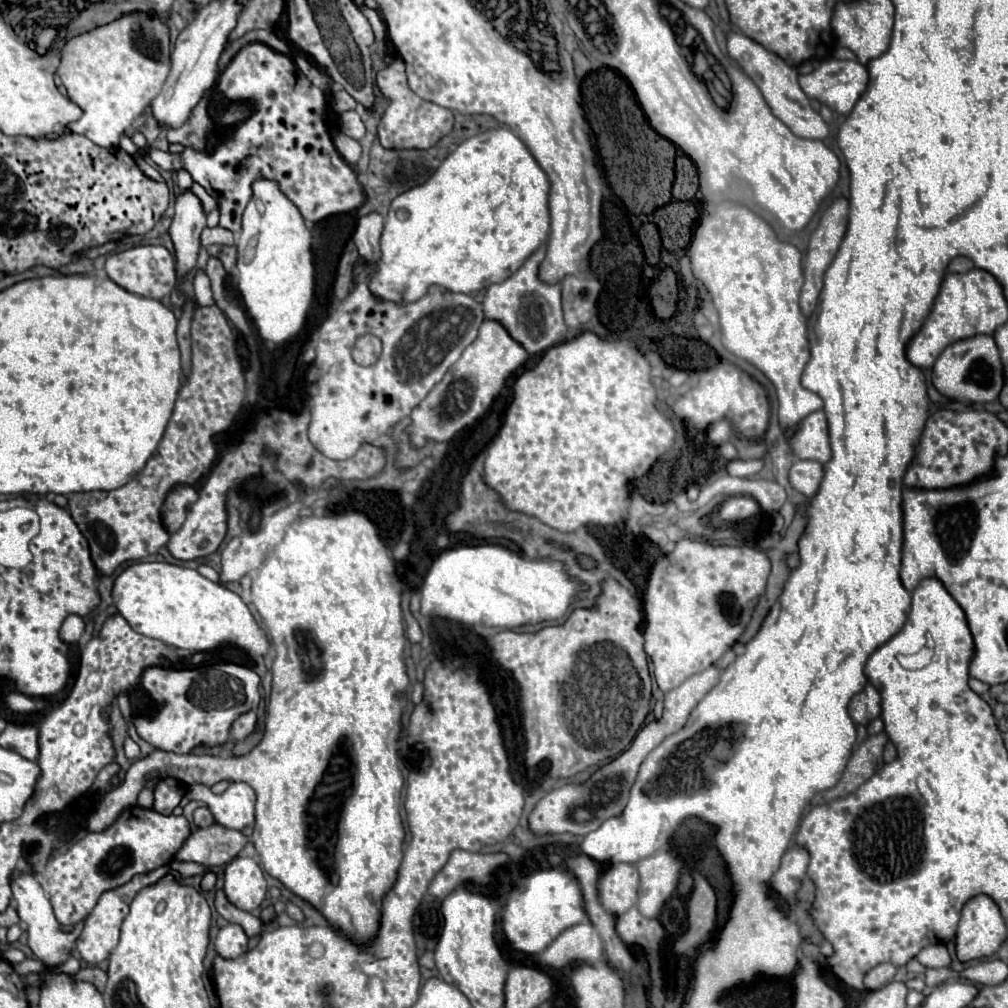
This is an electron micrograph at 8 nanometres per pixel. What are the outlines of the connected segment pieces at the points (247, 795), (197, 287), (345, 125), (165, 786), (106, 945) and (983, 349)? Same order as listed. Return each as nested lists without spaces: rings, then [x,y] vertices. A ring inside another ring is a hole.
[[[230,782],[228,790],[220,796],[212,794],[212,790],[204,784],[188,786],[190,800],[202,800],[208,804],[210,812],[224,828],[244,830],[246,826],[254,824],[254,790],[244,782]]]
[[[196,270],[196,276],[194,276],[194,294],[196,294],[196,302],[200,306],[210,306],[214,302],[212,300],[212,290],[210,290],[210,280],[208,280],[204,270]]]
[[[354,110],[342,112],[342,114],[340,114],[340,120],[342,120],[342,132],[344,132],[344,134],[348,134],[348,136],[354,138],[354,140],[364,138],[366,126],[364,126],[364,122],[360,120],[360,116],[358,116]]]
[[[162,778],[158,780],[158,784],[154,786],[152,794],[154,794],[154,810],[158,810],[160,814],[170,816],[172,810],[180,804],[180,800],[184,798],[184,784],[178,782],[176,778]]]
[[[162,866],[162,868],[150,870],[150,872],[146,872],[146,874],[136,874],[130,882],[126,882],[126,886],[118,886],[118,888],[106,890],[106,894],[102,894],[102,898],[100,898],[98,904],[96,904],[96,908],[88,914],[86,924],[84,924],[84,930],[82,930],[82,934],[80,934],[78,942],[76,942],[76,950],[80,952],[80,956],[82,956],[88,964],[94,964],[94,966],[96,966],[96,964],[100,964],[100,962],[104,962],[104,960],[108,958],[110,950],[118,944],[120,924],[122,924],[122,920],[126,918],[128,906],[130,906],[130,902],[134,900],[134,896],[138,894],[138,890],[142,890],[144,886],[154,884],[158,878],[162,878],[162,876],[168,874],[168,872],[170,872],[170,868],[168,868],[168,866]]]
[[[974,336],[950,344],[932,368],[932,384],[942,396],[950,400],[968,404],[996,402],[1002,386],[1006,384],[1006,374],[1002,370],[1002,358],[998,358],[998,346],[994,346],[994,338]]]

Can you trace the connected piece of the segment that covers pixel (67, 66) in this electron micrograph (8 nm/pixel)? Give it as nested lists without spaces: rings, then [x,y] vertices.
[[[154,10],[130,12],[122,18],[98,26],[86,34],[70,38],[62,48],[62,58],[58,66],[58,76],[68,90],[70,100],[74,100],[82,110],[82,118],[70,124],[70,130],[84,134],[98,146],[118,146],[122,132],[150,106],[150,102],[160,94],[162,82],[170,74],[170,26],[168,20],[158,16]]]

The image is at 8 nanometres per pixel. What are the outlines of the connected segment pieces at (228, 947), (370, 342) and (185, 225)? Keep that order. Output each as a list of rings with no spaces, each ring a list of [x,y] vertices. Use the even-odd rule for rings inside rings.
[[[226,924],[216,936],[216,952],[224,958],[238,958],[248,950],[248,936],[238,924]]]
[[[370,334],[358,338],[358,348],[356,348],[356,354],[360,354],[360,358],[356,356],[358,364],[362,364],[362,366],[372,366],[372,364],[378,360],[380,352],[382,352],[382,342],[380,342],[380,338],[374,338],[374,336],[370,336]]]
[[[182,190],[176,196],[176,214],[170,226],[170,236],[176,250],[178,280],[196,266],[200,250],[200,232],[206,226],[206,210],[192,190]]]

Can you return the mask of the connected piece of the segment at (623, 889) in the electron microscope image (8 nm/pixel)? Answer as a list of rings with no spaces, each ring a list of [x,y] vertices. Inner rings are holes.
[[[630,864],[610,866],[598,882],[598,898],[612,914],[622,914],[636,902],[638,872]]]

